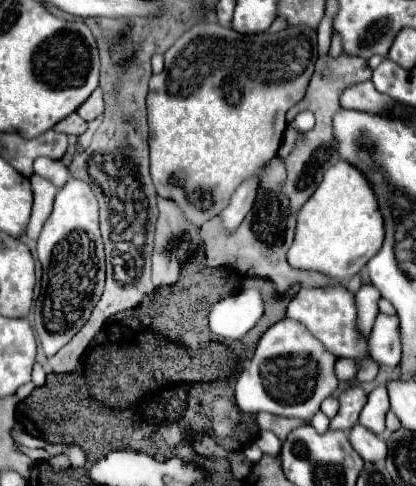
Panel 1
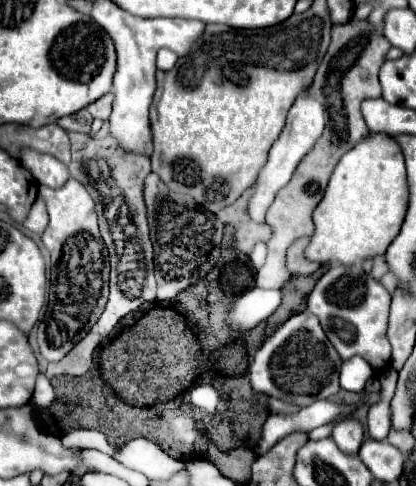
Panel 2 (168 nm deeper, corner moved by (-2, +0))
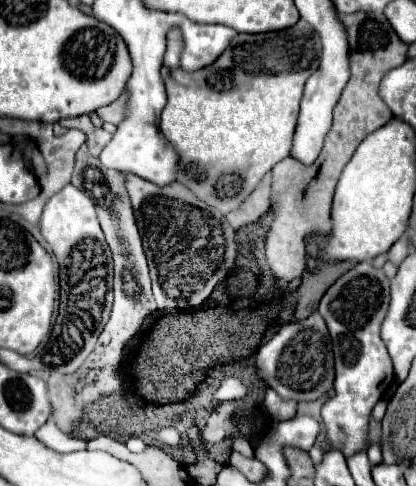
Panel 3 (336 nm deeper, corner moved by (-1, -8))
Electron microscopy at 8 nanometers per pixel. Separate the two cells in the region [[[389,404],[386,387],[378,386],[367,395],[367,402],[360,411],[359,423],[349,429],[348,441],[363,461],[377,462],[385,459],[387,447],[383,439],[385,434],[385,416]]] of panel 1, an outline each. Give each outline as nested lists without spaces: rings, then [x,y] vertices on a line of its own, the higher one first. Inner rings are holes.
[[[378,386],[367,395],[367,402],[360,411],[359,423],[377,436],[383,436],[386,432],[385,416],[388,409],[391,406],[386,387]]]
[[[360,423],[353,425],[347,434],[349,444],[363,461],[377,462],[385,459],[387,447],[382,436],[377,436]]]

